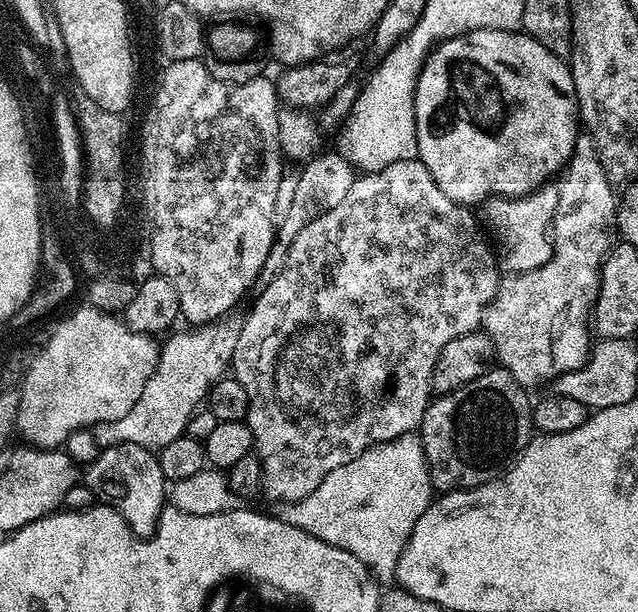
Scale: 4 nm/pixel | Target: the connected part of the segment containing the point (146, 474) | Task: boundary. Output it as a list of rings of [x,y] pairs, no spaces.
[[[116,444],[101,450],[92,464],[84,469],[83,482],[94,497],[101,496],[114,508],[138,539],[149,539],[157,531],[161,510],[167,504],[167,481],[156,455],[150,449],[134,444]]]

